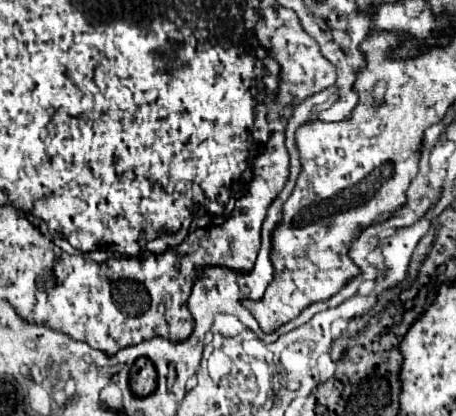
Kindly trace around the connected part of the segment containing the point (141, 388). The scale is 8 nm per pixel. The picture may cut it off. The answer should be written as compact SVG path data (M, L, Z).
M139 357L129 373L131 391L139 397L147 397L157 387L157 371L149 357Z

